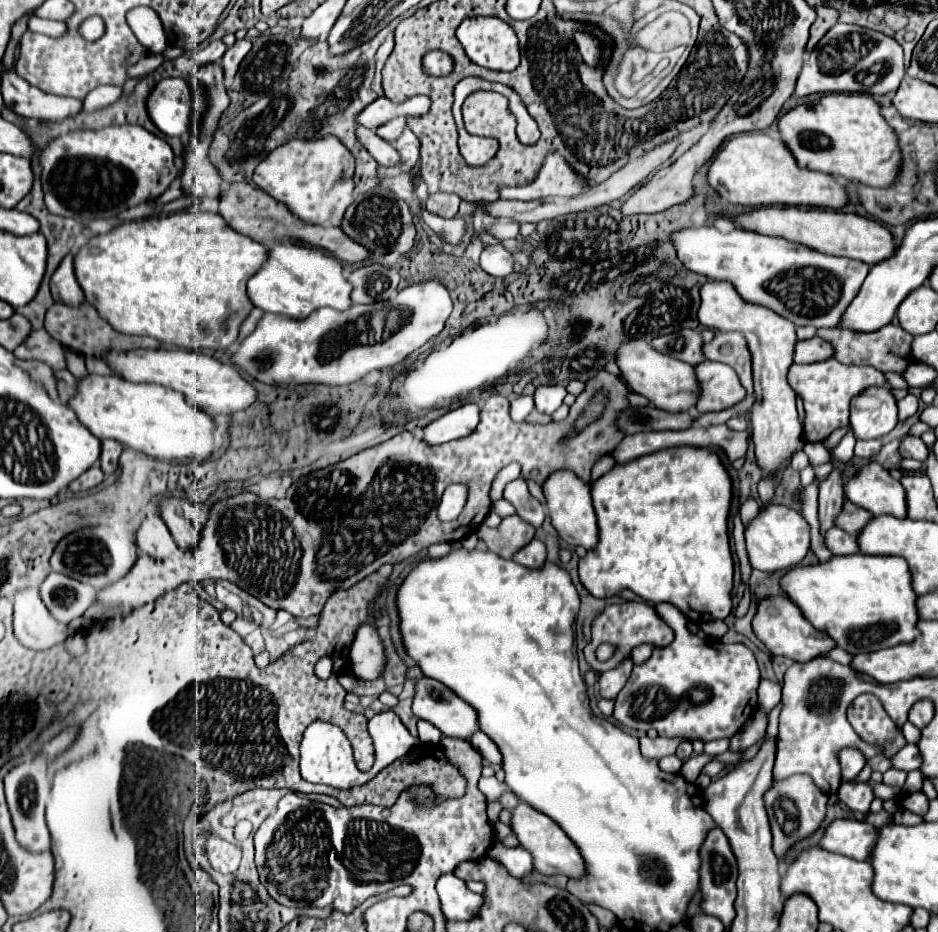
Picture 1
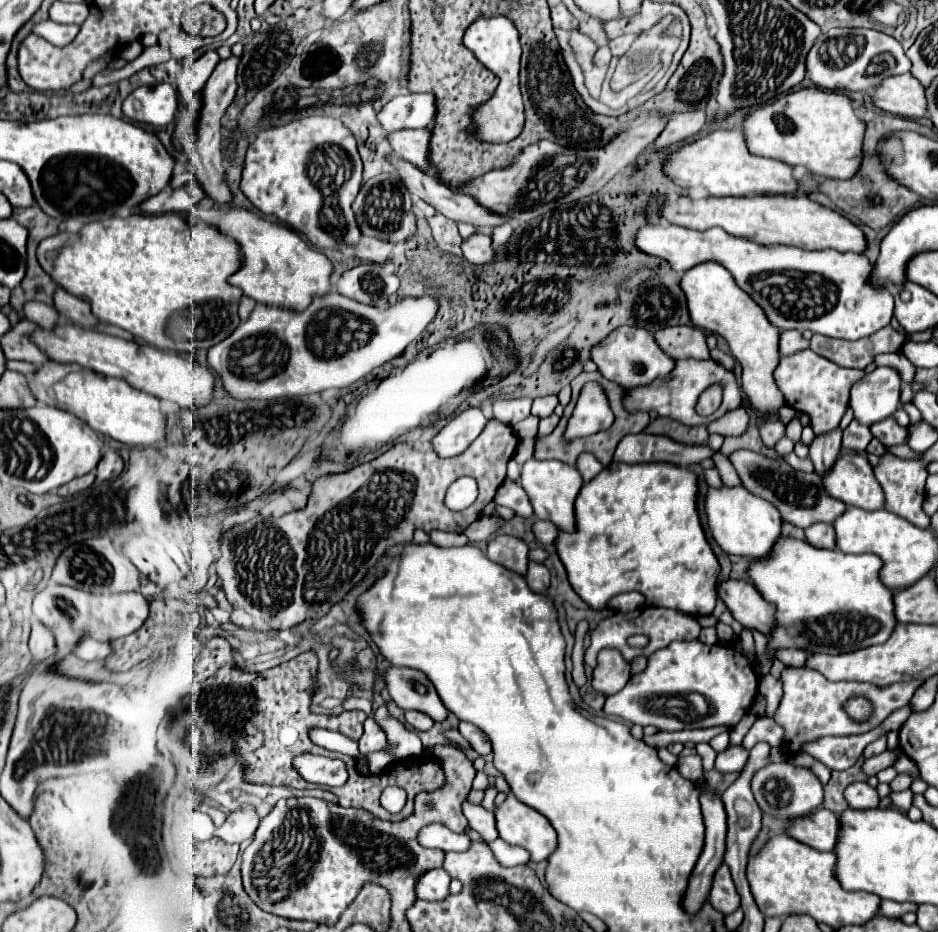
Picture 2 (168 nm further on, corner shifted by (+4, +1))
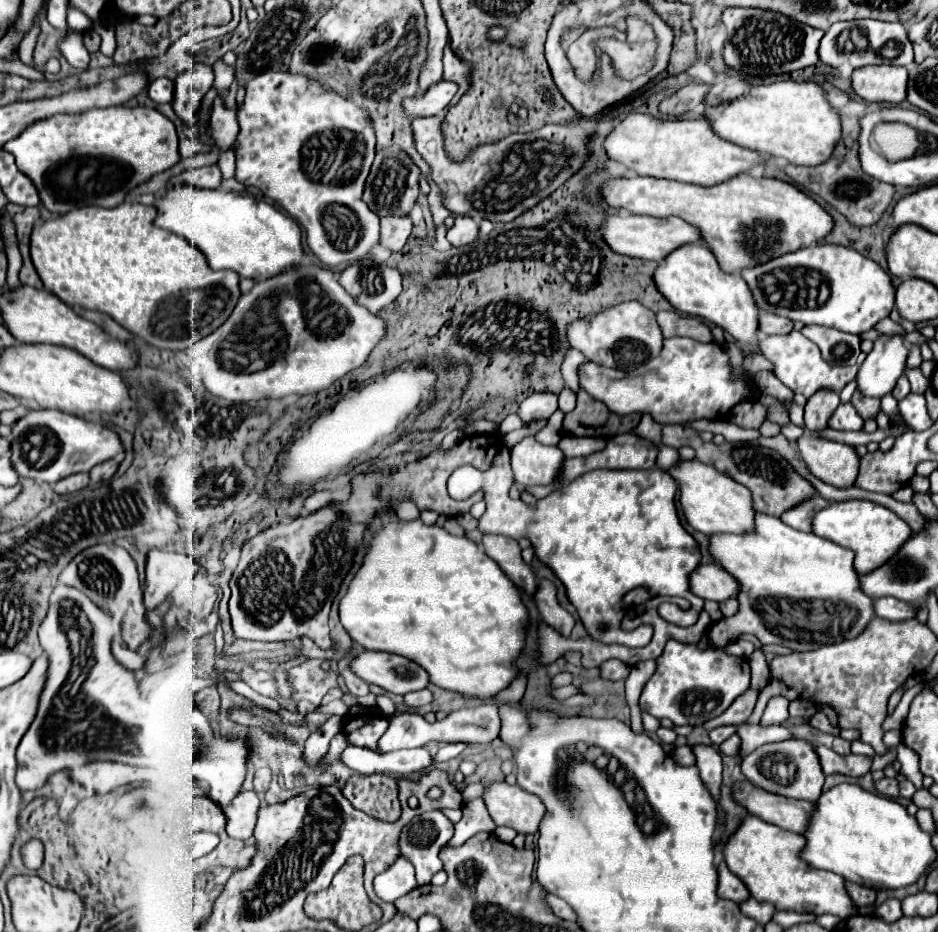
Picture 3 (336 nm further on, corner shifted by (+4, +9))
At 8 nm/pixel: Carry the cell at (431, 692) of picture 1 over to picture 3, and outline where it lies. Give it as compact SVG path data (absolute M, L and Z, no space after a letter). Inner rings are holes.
M362 651L352 661L352 671L366 683L374 683L390 693L406 695L428 687L428 673L414 661L378 651Z

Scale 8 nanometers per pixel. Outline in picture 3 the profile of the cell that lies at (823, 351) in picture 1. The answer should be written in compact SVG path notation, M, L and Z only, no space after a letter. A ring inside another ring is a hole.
M760 311L760 333L762 335L788 335L788 331L794 329L794 323L790 319Z

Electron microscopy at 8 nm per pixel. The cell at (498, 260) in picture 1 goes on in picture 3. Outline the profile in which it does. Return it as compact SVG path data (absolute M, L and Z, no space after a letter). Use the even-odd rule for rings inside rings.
M458 215L456 223L452 229L448 229L448 241L454 247L462 247L462 245L470 245L478 239L478 223L472 217L464 217Z

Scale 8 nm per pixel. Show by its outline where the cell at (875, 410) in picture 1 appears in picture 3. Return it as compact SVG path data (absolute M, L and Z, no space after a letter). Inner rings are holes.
M882 335L878 341L874 341L874 349L860 365L860 371L856 375L858 391L876 399L892 393L898 377L904 373L906 357L908 349L902 337Z

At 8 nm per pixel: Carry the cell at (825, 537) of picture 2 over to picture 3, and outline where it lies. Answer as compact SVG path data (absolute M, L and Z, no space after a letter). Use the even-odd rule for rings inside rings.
M816 495L810 501L804 501L804 503L796 505L792 511L786 511L780 519L786 525L794 527L794 529L800 529L804 533L810 533L812 531L812 519L814 519L814 515L818 511L822 511L826 505L828 505L828 501L824 497L820 497L820 495Z

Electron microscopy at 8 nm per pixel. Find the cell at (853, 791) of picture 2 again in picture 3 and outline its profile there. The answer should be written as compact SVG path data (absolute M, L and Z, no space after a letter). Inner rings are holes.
M884 777L884 779L880 779L880 781L876 781L874 783L874 789L880 793L880 795L884 795L884 797L898 797L898 781L896 779L888 779L888 777Z

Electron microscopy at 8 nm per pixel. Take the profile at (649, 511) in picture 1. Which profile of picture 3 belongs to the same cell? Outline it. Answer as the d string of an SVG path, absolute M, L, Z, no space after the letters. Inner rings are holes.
M502 445L500 453L494 459L492 469L478 471L472 465L458 467L454 475L448 479L447 490L450 497L461 500L461 494L465 498L474 491L482 489L486 499L486 511L478 520L478 530L482 533L500 533L512 539L528 537L532 541L534 553L540 561L544 561L548 567L554 569L556 577L564 583L568 599L578 609L580 619L586 627L586 631L602 641L602 643L620 643L628 647L646 647L652 639L652 627L640 625L634 631L622 631L620 621L625 614L622 597L626 591L634 587L646 587L651 596L670 596L688 599L690 608L684 611L683 627L693 625L702 611L704 601L698 595L692 595L690 591L690 573L700 565L702 553L696 539L684 529L678 509L676 509L676 491L678 483L676 479L660 467L654 467L652 471L616 471L616 469L596 469L580 475L572 483L568 483L560 493L550 493L542 501L536 503L536 507L528 507L522 501L512 501L508 497L508 489L514 482L514 476L510 465L509 450Z

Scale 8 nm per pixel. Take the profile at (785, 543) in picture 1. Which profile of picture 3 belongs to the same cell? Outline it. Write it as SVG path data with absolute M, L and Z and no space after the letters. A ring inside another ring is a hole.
M698 459L682 461L678 467L672 467L670 473L680 485L680 503L682 503L688 523L694 529L706 533L708 537L722 535L722 533L744 535L744 533L754 531L756 509L754 509L752 493L748 491L748 487L744 487L744 485L736 483L732 477L716 471L716 467L700 463Z

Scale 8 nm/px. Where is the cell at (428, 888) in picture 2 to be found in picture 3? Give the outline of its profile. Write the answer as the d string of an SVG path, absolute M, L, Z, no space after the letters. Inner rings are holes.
M442 811L422 813L402 829L400 849L416 867L418 885L428 885L432 875L442 869L438 851L452 835L454 825Z

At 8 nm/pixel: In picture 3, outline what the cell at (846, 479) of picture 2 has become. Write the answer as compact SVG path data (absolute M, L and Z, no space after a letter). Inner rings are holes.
M804 433L798 439L800 457L806 461L810 473L838 489L852 487L860 469L860 457L854 447Z

